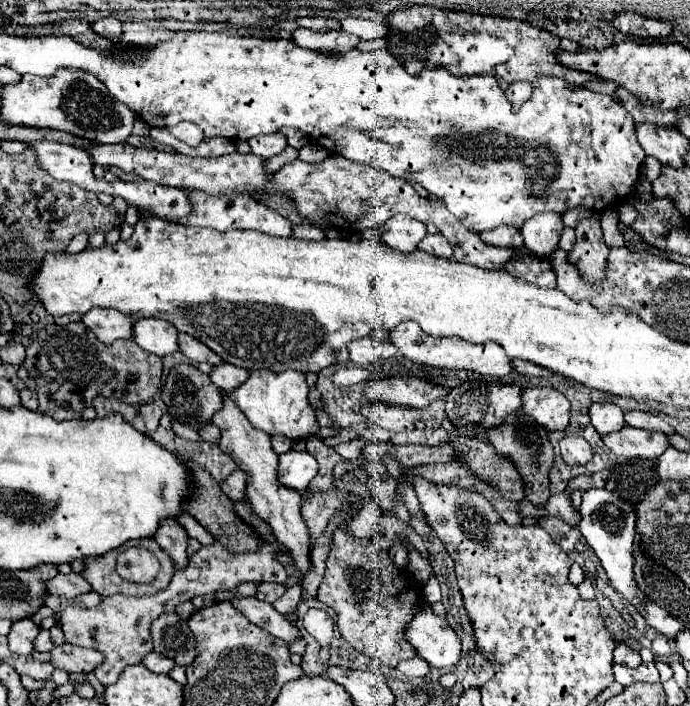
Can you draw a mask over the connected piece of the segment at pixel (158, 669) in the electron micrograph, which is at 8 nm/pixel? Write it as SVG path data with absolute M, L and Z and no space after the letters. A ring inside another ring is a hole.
M150 652L148 656L144 656L142 664L144 664L148 670L156 672L156 674L168 674L168 672L176 666L176 664L174 664L174 660L164 658L164 656L158 656L156 652Z

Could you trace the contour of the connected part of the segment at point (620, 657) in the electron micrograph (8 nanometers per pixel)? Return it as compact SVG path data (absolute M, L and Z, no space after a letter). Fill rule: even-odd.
M618 644L614 650L614 664L624 664L628 668L638 668L642 664L640 654L632 648L628 648L626 644Z

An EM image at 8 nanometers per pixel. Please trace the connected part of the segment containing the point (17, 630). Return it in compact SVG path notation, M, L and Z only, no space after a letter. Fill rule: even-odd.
M16 620L12 624L12 630L8 634L8 642L10 642L10 650L14 654L22 654L22 656L32 656L34 654L34 640L38 636L40 628L30 620Z

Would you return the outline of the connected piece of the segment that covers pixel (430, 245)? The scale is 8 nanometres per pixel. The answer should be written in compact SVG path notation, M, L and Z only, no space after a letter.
M428 234L420 244L418 250L424 250L428 254L440 256L440 258L452 258L452 246L442 234Z

